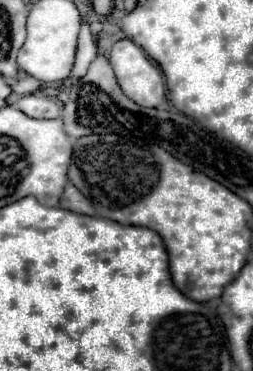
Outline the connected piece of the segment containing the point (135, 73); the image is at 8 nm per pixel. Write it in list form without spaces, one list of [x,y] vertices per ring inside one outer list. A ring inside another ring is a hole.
[[[131,39],[113,45],[109,63],[121,91],[141,107],[159,107],[165,101],[165,81],[161,69]]]

